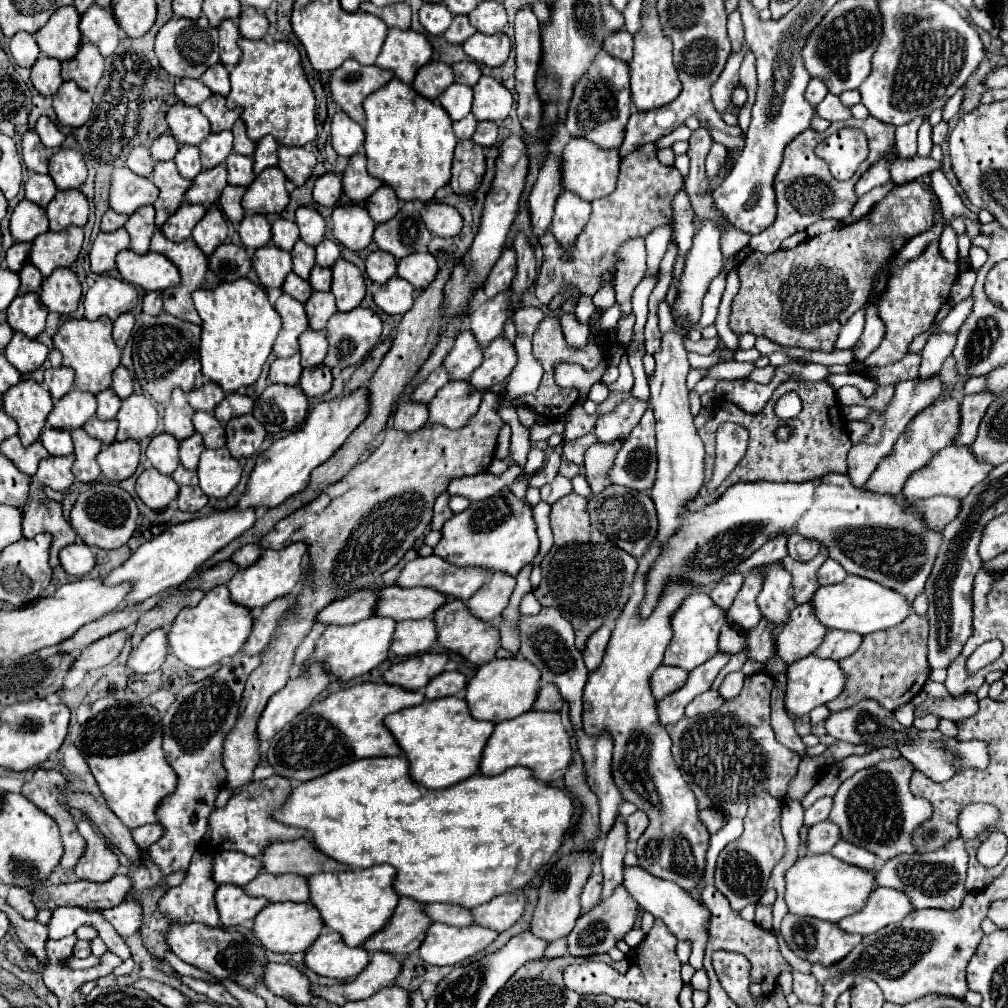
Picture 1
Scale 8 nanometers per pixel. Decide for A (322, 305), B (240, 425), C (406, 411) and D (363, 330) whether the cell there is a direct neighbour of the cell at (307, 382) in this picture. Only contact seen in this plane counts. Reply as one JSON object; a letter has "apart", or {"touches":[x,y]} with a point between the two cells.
{"A":"apart","B":"apart","C":"apart","D":{"touches":[328,367]}}

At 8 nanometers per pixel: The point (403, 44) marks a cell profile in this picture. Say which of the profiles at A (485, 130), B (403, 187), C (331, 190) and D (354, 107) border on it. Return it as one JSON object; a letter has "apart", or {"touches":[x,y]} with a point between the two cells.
{"A":"apart","B":{"touches":[402,81]},"C":"apart","D":{"touches":[385,69]}}

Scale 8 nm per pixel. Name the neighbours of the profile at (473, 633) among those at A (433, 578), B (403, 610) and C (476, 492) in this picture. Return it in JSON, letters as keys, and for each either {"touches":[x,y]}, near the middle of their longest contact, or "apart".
{"A":{"touches":[457,598]},"B":{"touches":[439,607]},"C":"apart"}

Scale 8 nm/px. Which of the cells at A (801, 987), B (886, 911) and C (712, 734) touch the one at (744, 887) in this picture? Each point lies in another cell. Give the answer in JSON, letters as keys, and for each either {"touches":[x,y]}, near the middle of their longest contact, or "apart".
{"A":"apart","B":"apart","C":{"touches":[757,793]}}

